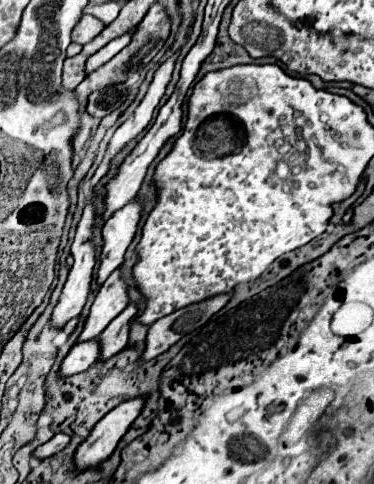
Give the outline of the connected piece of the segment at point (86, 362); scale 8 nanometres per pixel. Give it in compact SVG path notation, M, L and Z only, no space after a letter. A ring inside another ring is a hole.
M91 340L85 344L75 344L71 348L71 352L65 356L65 360L61 362L59 378L61 376L69 378L69 376L89 370L97 362L97 356L99 356L99 342L97 340Z

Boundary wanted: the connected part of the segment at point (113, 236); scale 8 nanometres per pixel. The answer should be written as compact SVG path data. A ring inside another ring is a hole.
M129 202L129 206L117 210L103 226L103 246L101 246L101 264L97 270L97 286L101 286L107 276L121 266L127 246L131 244L137 222L141 216L141 204Z

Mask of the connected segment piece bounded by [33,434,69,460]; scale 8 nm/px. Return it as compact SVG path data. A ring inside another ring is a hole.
M55 434L49 442L41 444L41 446L33 452L33 458L35 458L35 460L45 460L45 458L57 454L59 450L63 450L67 444L69 444L69 436L67 436L67 434Z

